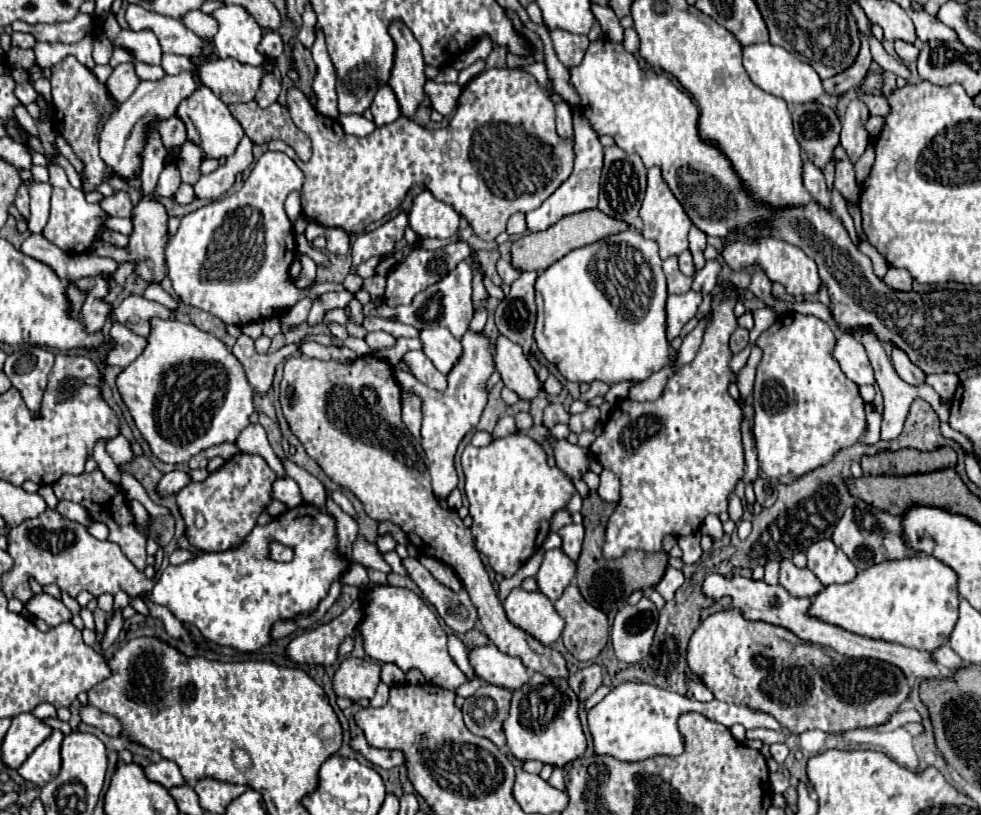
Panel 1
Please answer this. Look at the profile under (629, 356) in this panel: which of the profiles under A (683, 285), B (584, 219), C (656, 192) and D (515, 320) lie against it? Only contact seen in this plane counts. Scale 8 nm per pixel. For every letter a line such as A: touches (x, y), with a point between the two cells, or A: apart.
A: touches (665, 276)
B: touches (582, 246)
C: touches (652, 240)
D: touches (535, 299)

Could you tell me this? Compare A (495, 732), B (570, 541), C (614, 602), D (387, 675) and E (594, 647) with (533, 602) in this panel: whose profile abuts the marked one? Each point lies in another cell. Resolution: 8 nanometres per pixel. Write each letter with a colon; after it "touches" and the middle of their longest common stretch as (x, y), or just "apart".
A: apart
B: apart
C: apart
D: apart
E: touches (561, 617)

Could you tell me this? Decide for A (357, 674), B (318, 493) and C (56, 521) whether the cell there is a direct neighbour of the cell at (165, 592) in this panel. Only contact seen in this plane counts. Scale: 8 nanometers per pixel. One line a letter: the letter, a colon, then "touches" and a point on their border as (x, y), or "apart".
A: apart
B: touches (315, 505)
C: touches (148, 589)

